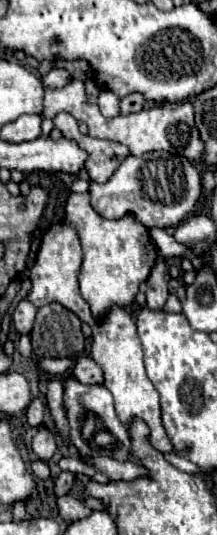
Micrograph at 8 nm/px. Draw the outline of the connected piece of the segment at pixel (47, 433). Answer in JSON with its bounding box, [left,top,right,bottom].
[32,426,58,460]

